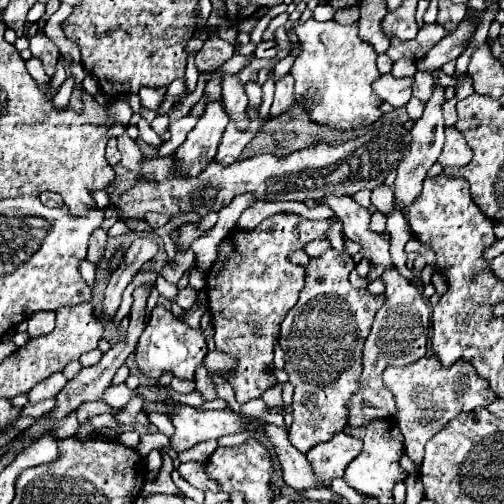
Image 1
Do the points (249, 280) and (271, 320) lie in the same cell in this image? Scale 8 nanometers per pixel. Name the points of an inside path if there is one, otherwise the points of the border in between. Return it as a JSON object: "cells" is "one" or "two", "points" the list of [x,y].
{"cells":"one","points":[[270,320]]}

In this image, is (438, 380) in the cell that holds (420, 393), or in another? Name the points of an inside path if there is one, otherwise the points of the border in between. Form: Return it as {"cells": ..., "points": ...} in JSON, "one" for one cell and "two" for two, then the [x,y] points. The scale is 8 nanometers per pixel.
{"cells":"one","points":[[430,387]]}

